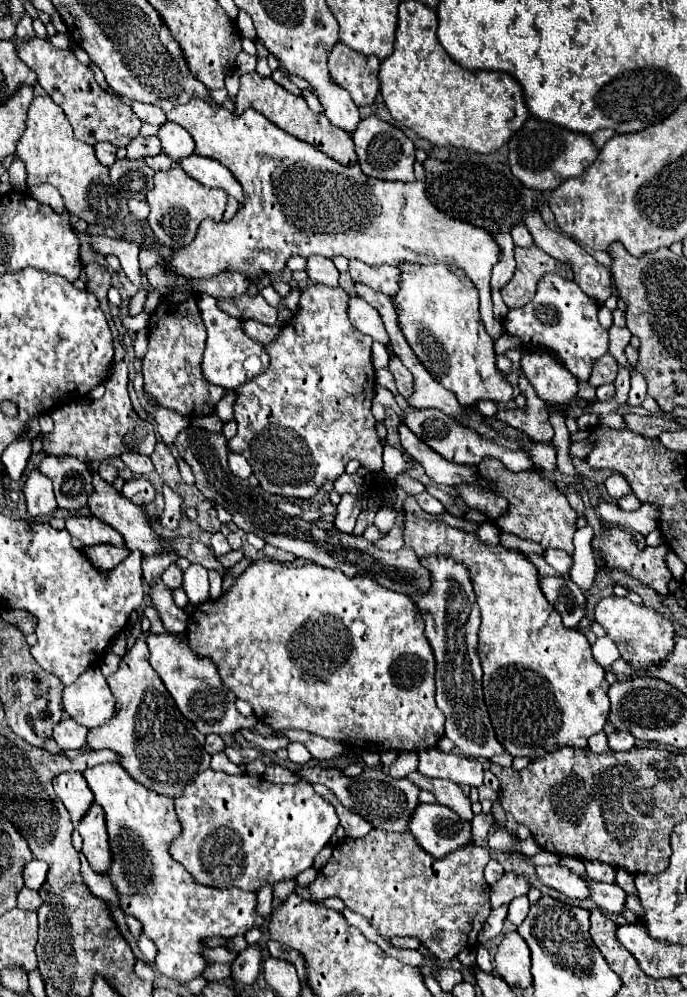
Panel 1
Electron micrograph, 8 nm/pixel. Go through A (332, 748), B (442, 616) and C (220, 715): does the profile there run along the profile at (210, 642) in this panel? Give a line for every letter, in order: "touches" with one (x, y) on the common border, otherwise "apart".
A: touches (316, 735)
B: touches (435, 663)
C: touches (214, 663)

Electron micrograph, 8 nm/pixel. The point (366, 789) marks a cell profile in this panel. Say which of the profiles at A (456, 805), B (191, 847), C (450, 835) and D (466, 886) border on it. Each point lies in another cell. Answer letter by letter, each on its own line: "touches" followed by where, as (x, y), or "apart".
A: touches (413, 783)
B: touches (306, 781)
C: touches (412, 816)
D: touches (389, 831)

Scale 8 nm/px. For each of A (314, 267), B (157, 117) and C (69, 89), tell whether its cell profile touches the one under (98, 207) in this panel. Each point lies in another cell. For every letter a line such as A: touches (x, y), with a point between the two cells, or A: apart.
A: apart
B: apart
C: touches (68, 121)

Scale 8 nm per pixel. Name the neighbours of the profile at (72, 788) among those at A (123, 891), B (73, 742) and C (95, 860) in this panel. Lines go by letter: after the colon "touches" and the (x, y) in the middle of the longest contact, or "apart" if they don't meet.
A: touches (88, 786)
B: apart
C: touches (83, 814)

